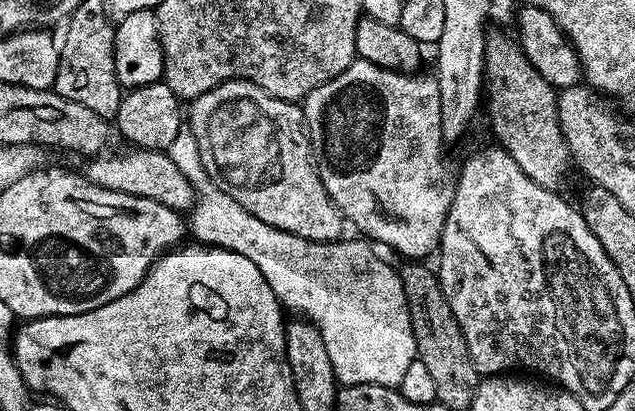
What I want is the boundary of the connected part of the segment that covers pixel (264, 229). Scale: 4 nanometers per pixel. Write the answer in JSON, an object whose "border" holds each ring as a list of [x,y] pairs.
{"border":[[[190,126],[180,127],[177,138],[169,142],[165,151],[169,158],[173,158],[173,163],[181,169],[181,174],[185,174],[185,178],[189,178],[189,182],[195,187],[195,207],[189,213],[190,235],[192,232],[199,239],[196,241],[200,245],[224,248],[249,258],[249,262],[253,262],[253,266],[257,266],[257,270],[265,274],[269,290],[273,290],[273,294],[284,309],[317,328],[325,342],[325,350],[329,350],[329,362],[333,362],[335,379],[340,385],[376,384],[398,389],[409,362],[416,360],[409,306],[398,271],[394,267],[391,269],[374,252],[376,249],[366,239],[343,238],[338,242],[322,244],[306,240],[297,234],[289,234],[285,230],[277,230],[261,222],[261,218],[249,214],[249,210],[245,210],[241,202],[233,202],[233,198],[229,198],[229,194],[225,194],[225,190],[221,190],[209,178],[205,166],[201,166],[201,150],[197,150],[197,138],[193,138]]]}

